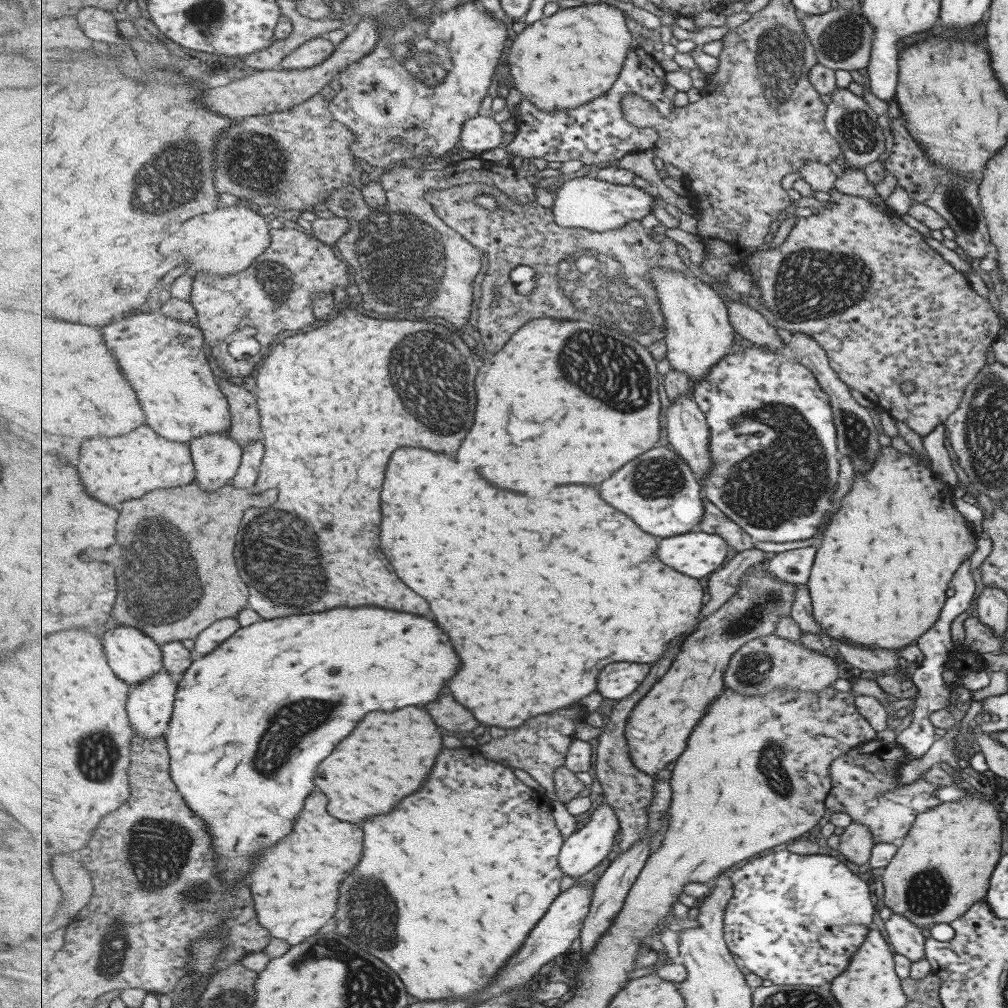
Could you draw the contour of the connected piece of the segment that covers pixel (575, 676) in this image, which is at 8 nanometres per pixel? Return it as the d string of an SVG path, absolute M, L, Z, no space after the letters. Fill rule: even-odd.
M407 448L407 450L399 450L399 454L395 454L395 458L391 460L393 462L387 468L387 482L383 488L383 554L391 558L391 564L395 566L399 578L403 578L403 582L407 582L417 594L427 598L427 602L431 602L431 610L437 618L437 624L447 634L451 634L451 638L457 642L455 650L459 652L461 658L465 658L461 660L463 666L459 670L459 674L465 674L465 676L455 676L447 684L447 688L449 690L497 690L497 692L451 692L455 700L467 706L479 722L489 724L489 726L501 726L501 728L519 728L533 716L567 708L597 690L597 676L607 664L623 662L623 660L655 662L665 654L667 650L665 644L671 638L677 638L683 633L689 636L698 628L699 623L705 620L703 618L705 590L699 579L691 578L683 572L679 574L679 571L665 566L657 556L657 548L663 538L655 538L643 532L635 522L631 522L629 516L609 506L595 490L595 484L563 484L563 486L551 486L551 490L531 490L531 492L505 490L501 486L495 490L495 486L491 486L491 482L487 482L483 474L475 474L475 470L467 470L467 466L459 466L455 460L443 454L427 452L421 448ZM497 712L501 716L503 714L511 714L511 716L505 716L509 718L507 722L487 722L491 714L497 714Z

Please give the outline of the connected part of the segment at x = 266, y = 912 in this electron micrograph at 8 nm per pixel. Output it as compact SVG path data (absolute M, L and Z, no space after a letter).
M311 794L307 810L303 810L303 818L299 818L299 826L295 826L295 834L291 834L287 842L275 846L275 850L263 854L255 874L249 876L255 876L249 880L249 885L253 884L251 890L255 894L255 908L259 910L258 922L270 931L272 939L277 938L293 946L316 936L329 920L333 921L335 912L339 910L337 902L341 896L341 884L346 880L345 876L349 877L355 871L355 866L363 858L363 826L337 820L329 814L327 806L329 798L325 794Z

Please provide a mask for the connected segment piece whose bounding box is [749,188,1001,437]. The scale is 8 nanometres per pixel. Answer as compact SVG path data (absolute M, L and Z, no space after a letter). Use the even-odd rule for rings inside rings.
M833 188L827 190L822 197L832 201L834 206L821 207L816 214L799 217L783 245L773 249L761 249L761 251L754 252L749 258L751 270L753 270L753 274L751 274L753 281L757 282L757 286L763 292L761 303L773 314L776 327L785 335L801 332L812 338L824 350L829 366L848 388L861 393L865 399L875 404L876 408L886 412L895 421L905 423L911 431L923 437L953 413L963 396L965 386L977 376L977 372L985 365L986 350L992 346L997 334L1000 333L999 316L993 311L985 297L977 291L973 291L963 273L953 269L951 263L945 261L940 254L925 243L919 232L905 224L899 215L891 212L887 206L883 210L883 208L873 206L869 200L865 200L861 196L841 194ZM903 382L913 384L911 394L901 392Z

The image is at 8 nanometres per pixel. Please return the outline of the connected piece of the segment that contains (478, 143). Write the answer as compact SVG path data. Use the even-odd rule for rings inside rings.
M488 113L478 114L470 119L462 128L462 138L460 139L460 149L466 149L475 155L493 150L503 142L503 128L501 124L495 122Z

